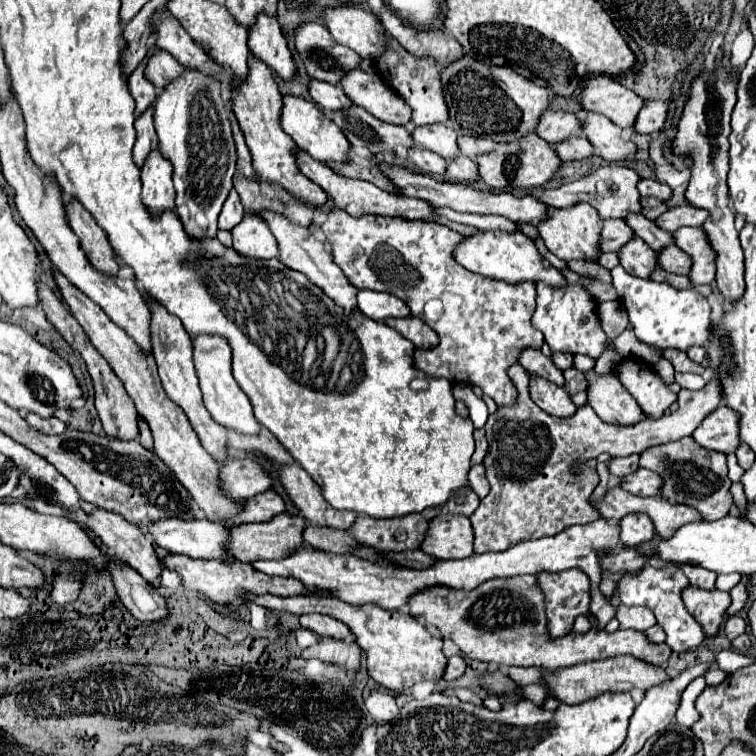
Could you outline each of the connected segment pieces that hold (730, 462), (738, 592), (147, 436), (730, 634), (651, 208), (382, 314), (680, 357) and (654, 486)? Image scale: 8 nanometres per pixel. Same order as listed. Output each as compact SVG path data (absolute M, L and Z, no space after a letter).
M735 453L727 454L727 467L728 467L728 477L730 479L741 479L745 470L739 466Z
M743 576L743 580L731 590L731 598L733 598L733 602L731 602L731 606L727 608L727 614L737 614L743 606L745 606L745 600L747 600L747 576Z
M139 416L139 442L141 442L143 448L153 452L153 436L151 436L151 430L149 430L147 422L141 416Z
M729 616L723 630L725 630L725 636L729 640L733 640L733 638L737 638L737 636L741 636L745 632L745 620L741 616Z
M641 198L641 214L649 220L655 220L659 214L663 214L667 206L659 198Z
M359 290L357 300L359 300L359 310L371 320L383 322L385 318L405 318L405 316L409 316L405 302L395 298L389 292Z
M667 348L667 350L663 350L663 354L665 354L665 358L673 364L675 372L695 372L695 374L703 374L703 370L705 370L701 364L691 362L691 360L687 358L687 354L681 352L681 350Z
M639 468L635 470L633 474L627 474L621 478L621 488L631 492L631 494L637 494L637 496L657 496L659 492L659 474L651 472L651 470L645 470L645 468Z

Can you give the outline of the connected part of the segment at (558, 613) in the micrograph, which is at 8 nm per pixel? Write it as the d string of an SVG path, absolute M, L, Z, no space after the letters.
M565 570L561 574L537 574L537 578L547 598L549 634L569 634L575 618L589 612L591 596L587 574L581 570Z

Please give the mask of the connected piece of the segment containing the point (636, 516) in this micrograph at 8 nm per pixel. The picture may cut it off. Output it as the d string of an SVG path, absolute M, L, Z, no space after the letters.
M641 512L623 516L619 520L619 528L621 528L619 538L625 546L635 546L635 542L647 542L647 538L655 534L655 526L651 518L647 518L647 514L641 514Z

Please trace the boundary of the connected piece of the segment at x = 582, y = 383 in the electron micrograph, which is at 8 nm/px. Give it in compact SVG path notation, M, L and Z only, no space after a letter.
M569 368L563 372L565 374L565 390L569 394L577 394L577 392L585 392L587 388L587 380L585 380L585 374L575 370L575 368Z

